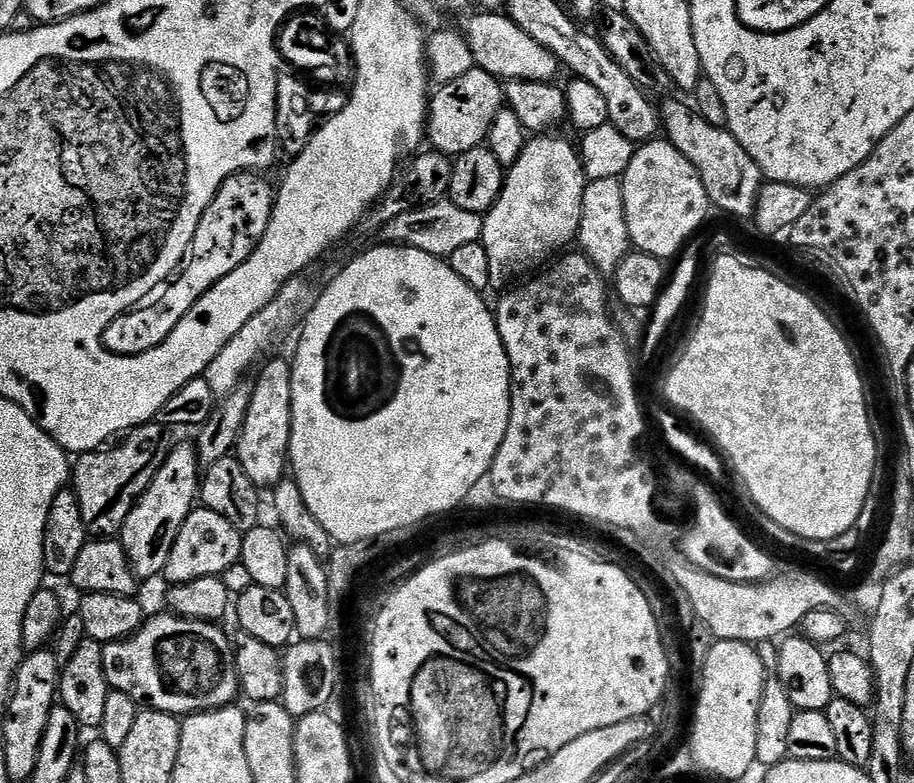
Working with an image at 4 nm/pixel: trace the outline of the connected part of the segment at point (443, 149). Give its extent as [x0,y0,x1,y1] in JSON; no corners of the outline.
[426,66,505,158]

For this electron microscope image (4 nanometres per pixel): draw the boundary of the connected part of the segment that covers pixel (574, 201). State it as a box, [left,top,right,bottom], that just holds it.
[482,134,585,289]

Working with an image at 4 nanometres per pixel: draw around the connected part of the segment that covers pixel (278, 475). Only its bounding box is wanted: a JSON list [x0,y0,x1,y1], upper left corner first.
[234,359,292,490]

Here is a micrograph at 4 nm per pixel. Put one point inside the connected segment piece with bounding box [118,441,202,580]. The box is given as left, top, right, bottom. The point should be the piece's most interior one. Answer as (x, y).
(148, 535)

